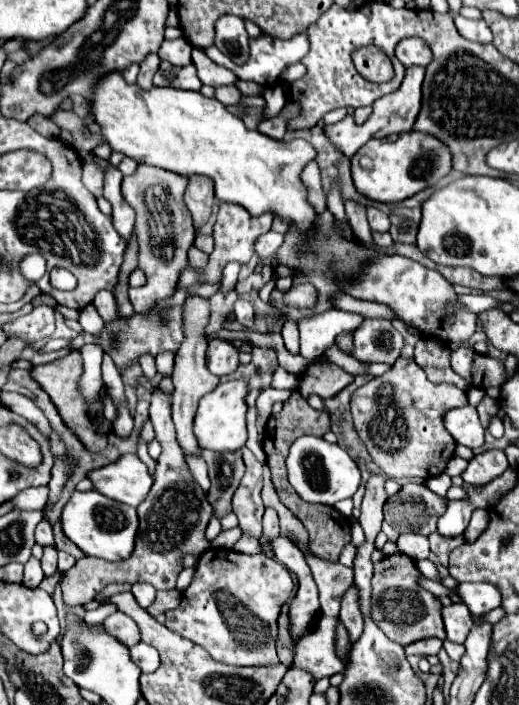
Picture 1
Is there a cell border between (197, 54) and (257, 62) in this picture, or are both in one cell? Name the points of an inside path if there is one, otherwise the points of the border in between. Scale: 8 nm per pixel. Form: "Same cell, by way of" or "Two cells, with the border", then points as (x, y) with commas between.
Two cells, with the border (204, 50), (212, 61), (217, 65), (221, 65), (221, 67), (231, 69), (239, 80)

